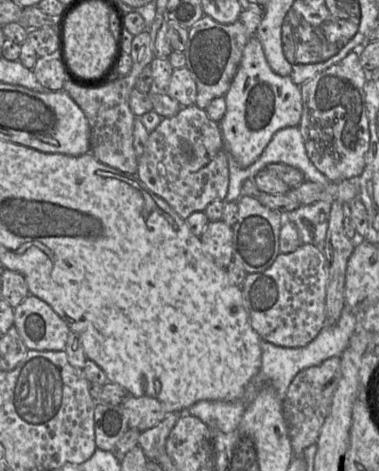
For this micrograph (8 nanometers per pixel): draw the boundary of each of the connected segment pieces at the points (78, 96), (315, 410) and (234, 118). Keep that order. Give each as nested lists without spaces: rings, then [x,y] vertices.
[[[148,31],[134,36],[130,50],[132,68],[128,75],[117,76],[110,84],[98,89],[82,88],[67,80],[63,86],[63,90],[80,107],[88,121],[90,127],[89,152],[99,162],[127,174],[136,174],[138,168],[138,157],[133,145],[135,115],[129,107],[129,97],[142,70],[154,59],[150,40]]]
[[[331,357],[317,366],[300,371],[292,380],[282,398],[283,416],[286,421],[294,455],[304,451],[318,440],[321,427],[329,413],[332,398],[340,378],[340,357]]]
[[[255,36],[246,44],[239,68],[224,98],[226,112],[219,125],[227,157],[231,154],[243,168],[260,157],[277,131],[300,124],[303,110],[300,86],[272,71]]]

